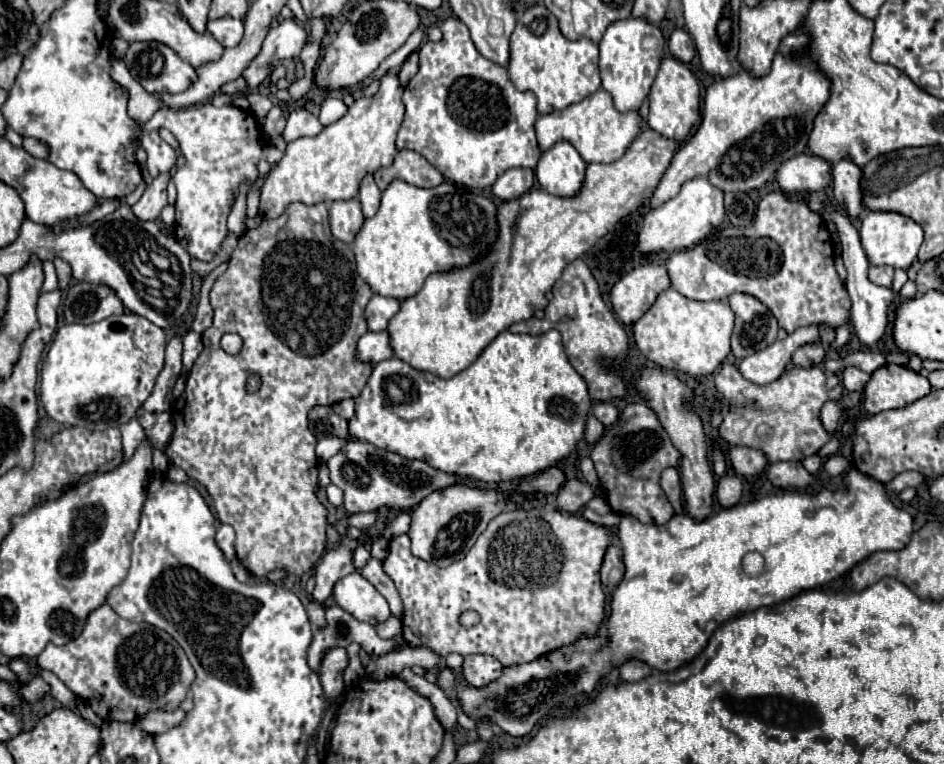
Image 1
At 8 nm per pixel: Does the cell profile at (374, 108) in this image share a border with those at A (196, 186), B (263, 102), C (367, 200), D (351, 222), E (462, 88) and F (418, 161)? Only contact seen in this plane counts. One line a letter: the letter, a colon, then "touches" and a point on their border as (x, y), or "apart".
A: touches (279, 159)
B: apart
C: touches (360, 182)
D: touches (343, 199)
E: touches (402, 118)
F: touches (387, 165)

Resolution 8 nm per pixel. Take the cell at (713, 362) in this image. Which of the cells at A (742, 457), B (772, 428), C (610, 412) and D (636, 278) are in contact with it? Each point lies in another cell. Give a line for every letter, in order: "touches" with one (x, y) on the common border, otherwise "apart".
A: apart
B: touches (720, 366)
C: apart
D: touches (650, 306)

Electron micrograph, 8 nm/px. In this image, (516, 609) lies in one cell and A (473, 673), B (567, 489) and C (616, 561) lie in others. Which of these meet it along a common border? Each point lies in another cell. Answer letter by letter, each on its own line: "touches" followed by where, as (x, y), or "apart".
A: touches (488, 655)
B: touches (566, 511)
C: touches (602, 562)

